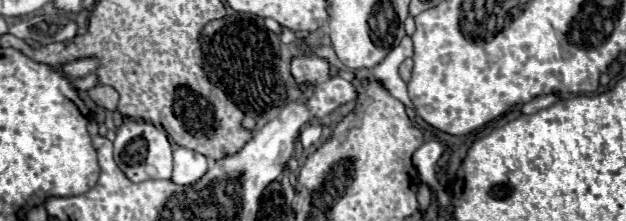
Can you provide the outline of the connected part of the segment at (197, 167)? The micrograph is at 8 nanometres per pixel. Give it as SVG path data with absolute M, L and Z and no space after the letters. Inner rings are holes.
M174 148L174 174L176 184L194 184L208 170L208 158L204 154L192 152L188 148Z

